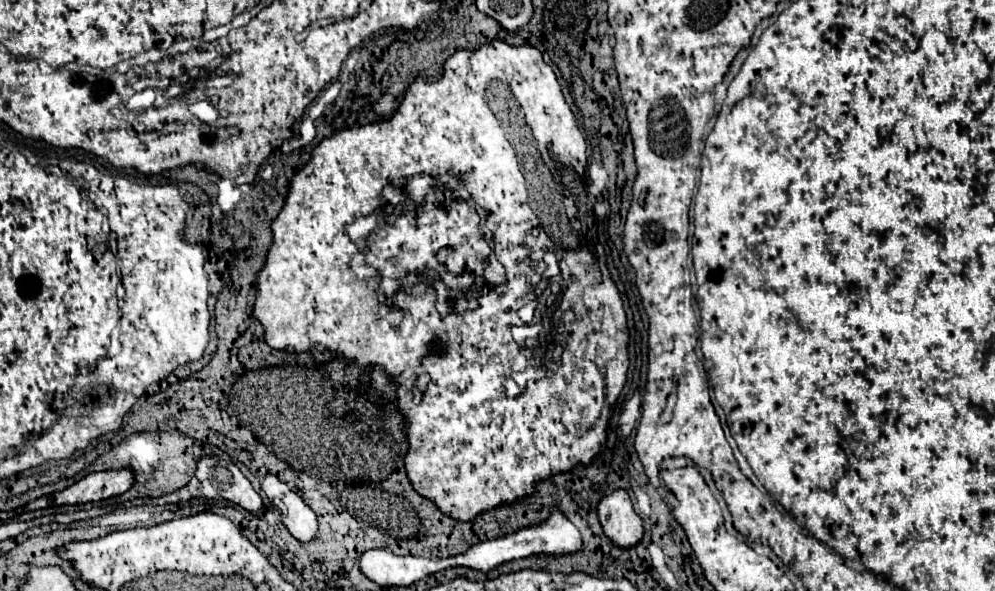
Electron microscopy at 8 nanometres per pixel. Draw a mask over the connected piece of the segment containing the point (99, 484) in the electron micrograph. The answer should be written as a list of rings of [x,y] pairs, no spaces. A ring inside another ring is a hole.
[[[107,470],[107,472],[93,472],[79,480],[77,484],[61,490],[55,494],[55,504],[87,504],[97,500],[107,500],[111,496],[119,496],[127,492],[133,484],[131,470]]]

